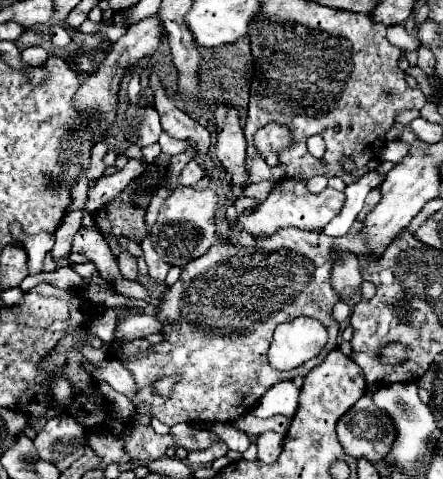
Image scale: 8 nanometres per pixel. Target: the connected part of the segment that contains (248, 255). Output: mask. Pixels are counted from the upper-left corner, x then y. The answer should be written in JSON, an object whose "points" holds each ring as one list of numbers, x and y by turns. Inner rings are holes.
{"points":[[291,227,287,231,279,231,279,235,273,235,271,239,257,239,257,247,215,243,205,255,187,263,183,267,179,281,171,285,169,291,163,295,161,309,157,313,161,319,165,319,165,329,163,329,165,343,151,345,147,353,133,355,125,361,127,371,135,377,139,387,139,395,135,401,147,401,151,405,153,415,165,425,175,425,181,421,229,423,235,417,249,413,273,383,293,379,295,375,307,375,311,367,319,365,325,359,325,355,337,347,339,323,331,315,333,305,337,303,335,301,337,295,333,295,333,287,331,287,331,269,339,253,351,253,357,259,367,257,371,251,363,239,363,231,347,233,343,237,327,237,317,231,311,233],[301,315,319,319,329,331,329,341,315,359,303,363,299,369,277,371,267,361,267,351,273,339,273,331,279,323,291,321],[161,373,183,375,181,383,173,389,171,397,165,401,153,393,153,385,151,385]]}

